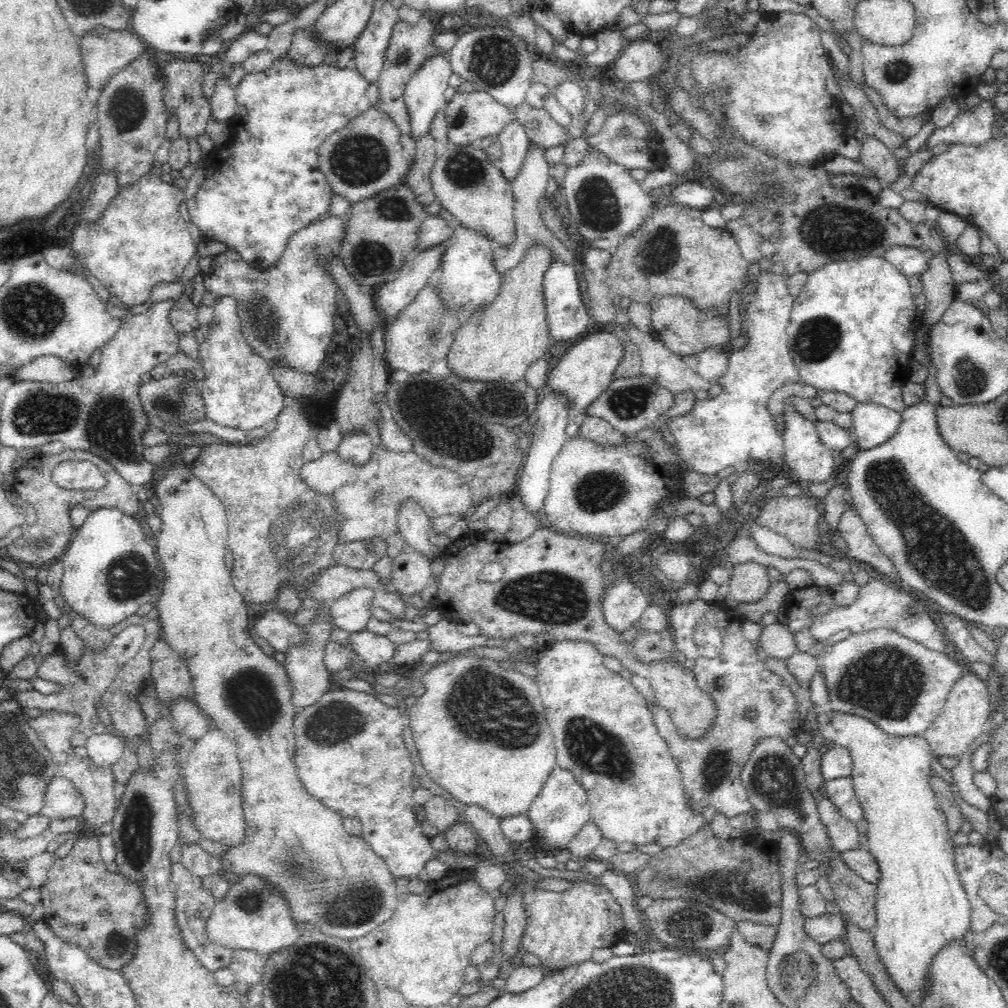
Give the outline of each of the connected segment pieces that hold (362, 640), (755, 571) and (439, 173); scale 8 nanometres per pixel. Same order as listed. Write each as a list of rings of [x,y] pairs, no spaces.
[[[362,631],[349,634],[349,642],[353,651],[357,654],[362,664],[366,665],[366,671],[373,672],[373,670],[382,663],[388,662],[396,652],[396,643],[392,643],[386,636],[376,635],[370,631]]]
[[[740,562],[732,566],[729,593],[721,597],[721,603],[736,608],[742,602],[758,602],[772,586],[766,567],[757,562]]]
[[[475,144],[457,148],[460,152],[451,161],[440,158],[430,170],[435,201],[452,214],[457,224],[481,232],[495,246],[510,246],[516,230],[512,181],[506,181],[498,163],[482,148]]]

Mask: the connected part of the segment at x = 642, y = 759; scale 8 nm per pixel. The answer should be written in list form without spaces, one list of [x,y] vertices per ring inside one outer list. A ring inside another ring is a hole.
[[[556,640],[555,643],[548,645],[541,657],[535,662],[537,677],[534,681],[538,685],[538,690],[546,709],[546,719],[552,728],[554,734],[554,744],[556,744],[555,766],[559,766],[564,770],[569,770],[578,780],[582,789],[588,794],[589,804],[591,805],[591,820],[598,824],[598,829],[602,833],[603,839],[614,841],[617,844],[628,842],[634,845],[647,845],[657,843],[663,848],[679,846],[691,834],[696,833],[705,826],[706,820],[701,816],[697,809],[687,806],[688,798],[683,789],[681,773],[679,771],[675,758],[670,754],[668,743],[658,734],[654,724],[653,714],[647,707],[647,701],[644,696],[630,683],[630,679],[623,678],[620,673],[610,671],[606,666],[602,665],[603,655],[600,651],[592,646],[589,642],[581,640]]]

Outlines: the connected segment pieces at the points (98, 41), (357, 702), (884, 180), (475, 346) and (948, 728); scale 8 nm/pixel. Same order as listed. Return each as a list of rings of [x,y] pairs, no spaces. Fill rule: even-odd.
[[[94,26],[86,36],[79,39],[87,83],[94,88],[104,88],[106,82],[118,72],[134,62],[147,48],[141,38],[131,30],[110,30],[105,26]]]
[[[342,689],[325,692],[318,702],[299,710],[293,720],[293,729],[296,736],[296,771],[306,791],[342,816],[343,820],[358,820],[362,826],[361,837],[376,855],[388,863],[390,872],[397,879],[410,880],[436,856],[436,851],[416,818],[417,803],[413,799],[415,789],[412,785],[414,762],[402,737],[406,723],[403,708],[388,707],[374,695]]]
[[[870,135],[862,138],[859,161],[874,173],[882,186],[890,186],[902,174],[894,150]]]
[[[534,242],[528,246],[526,254],[513,267],[511,275],[503,275],[502,286],[498,290],[498,297],[488,307],[479,309],[468,321],[462,323],[455,335],[455,342],[451,345],[448,358],[448,370],[466,380],[480,380],[481,382],[494,383],[503,381],[516,383],[525,378],[530,366],[544,358],[548,346],[552,343],[547,324],[547,311],[543,292],[544,273],[548,270],[553,256],[556,255],[552,248],[544,246],[541,242]]]
[[[968,670],[954,682],[942,711],[922,736],[930,743],[934,755],[960,757],[974,739],[982,734],[982,729],[987,726],[988,716],[990,716],[990,691],[985,681]]]

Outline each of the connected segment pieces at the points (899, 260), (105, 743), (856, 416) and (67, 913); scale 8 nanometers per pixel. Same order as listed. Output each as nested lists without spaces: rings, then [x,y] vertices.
[[[892,246],[884,254],[886,260],[893,264],[902,274],[906,276],[919,275],[926,267],[932,253],[921,248],[911,246]]]
[[[112,733],[95,734],[87,738],[87,754],[96,766],[111,767],[121,760],[124,744]]]
[[[874,401],[858,403],[850,413],[853,418],[850,433],[860,450],[874,449],[888,442],[898,432],[902,420],[900,412]]]
[[[80,831],[80,838],[70,854],[57,858],[48,869],[40,893],[45,907],[42,920],[58,938],[83,948],[94,962],[110,970],[118,971],[134,958],[137,949],[135,934],[146,926],[150,911],[142,896],[141,884],[106,869],[100,855],[97,831]]]

